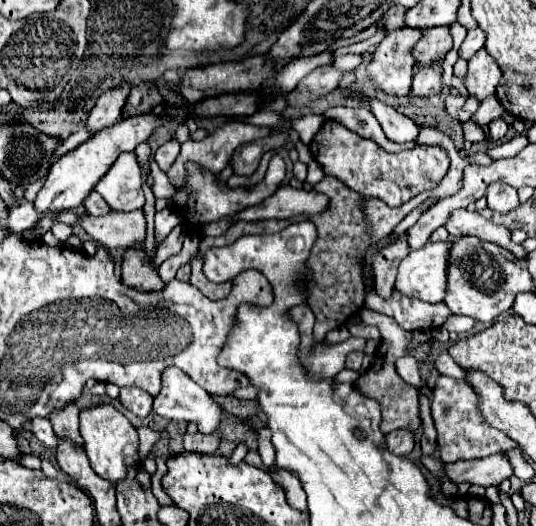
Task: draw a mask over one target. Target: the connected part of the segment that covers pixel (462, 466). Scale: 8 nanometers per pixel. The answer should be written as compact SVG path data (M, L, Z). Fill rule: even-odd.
M494 453L484 459L472 459L472 461L456 461L446 465L446 475L454 483L468 481L472 485L490 487L500 485L504 479L512 477L514 469L508 461L506 453Z

